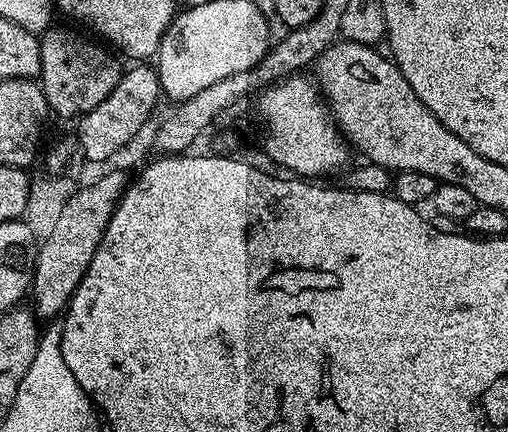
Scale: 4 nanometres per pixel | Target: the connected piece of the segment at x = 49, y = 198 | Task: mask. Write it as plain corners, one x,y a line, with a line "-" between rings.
153,115
141,125
141,128
135,132
131,139
127,140
121,148
116,149
103,161
86,160
84,166
87,170
76,181
69,176
69,173
64,175
46,175
47,177
39,179
38,177
34,178
31,182
29,201
21,219
33,231
35,237
42,239
49,236
50,232
54,230
54,224
57,223
58,216
61,215
62,208
72,198
72,195
76,193
78,186
89,186
91,183
97,183
103,175
109,175
110,172
119,170
128,172
131,170
131,167
134,166
133,168
136,168
139,164
142,164
152,154
154,140
157,139
158,128
161,127
162,122
162,116

